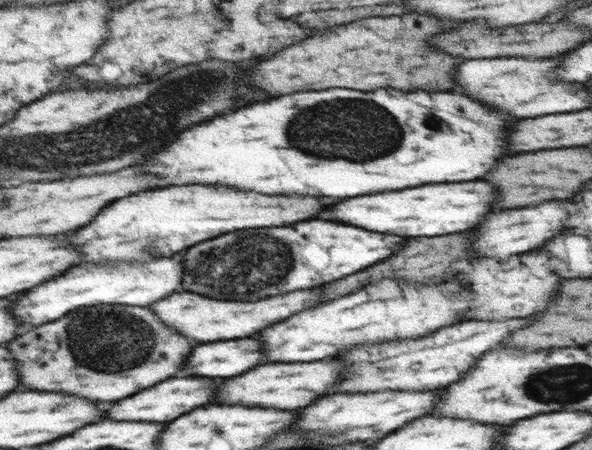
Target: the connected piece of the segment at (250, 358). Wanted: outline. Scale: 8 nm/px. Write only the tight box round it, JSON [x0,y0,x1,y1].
[181,340,265,378]

